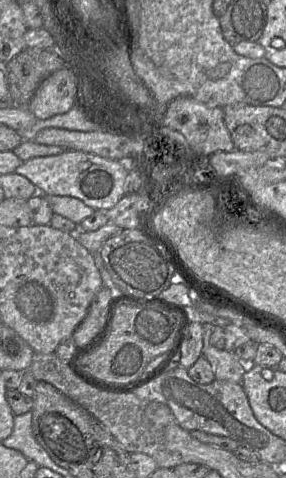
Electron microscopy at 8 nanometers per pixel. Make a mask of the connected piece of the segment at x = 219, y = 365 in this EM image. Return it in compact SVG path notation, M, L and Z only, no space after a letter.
M203 324L203 349L202 356L211 364L215 379L220 381L229 381L242 383L244 373L247 371L247 364L243 363L234 352L224 349L217 349L210 344L210 337L214 325Z

